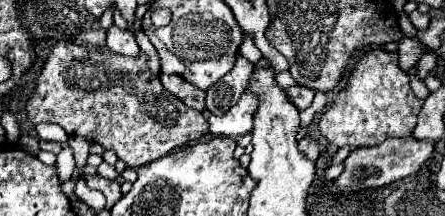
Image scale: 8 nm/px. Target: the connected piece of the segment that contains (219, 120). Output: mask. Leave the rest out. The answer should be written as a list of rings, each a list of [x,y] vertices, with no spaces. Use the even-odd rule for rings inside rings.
[[[243,93],[241,99],[221,117],[211,115],[209,121],[209,135],[215,137],[243,137],[251,131],[251,111],[255,109],[255,99]]]

